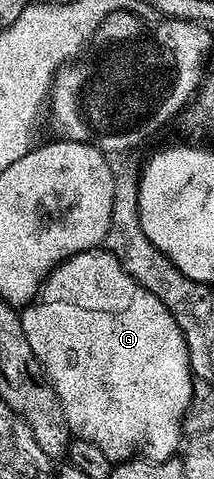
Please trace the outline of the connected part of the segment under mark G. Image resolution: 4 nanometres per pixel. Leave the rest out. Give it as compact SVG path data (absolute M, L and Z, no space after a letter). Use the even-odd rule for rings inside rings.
M130 281L130 313L118 313L118 317L110 317L110 311L96 311L78 307L73 303L48 302L43 299L35 300L25 306L20 313L24 335L28 335L28 347L32 347L32 355L42 365L42 372L46 374L47 381L56 391L60 399L60 407L64 407L64 419L68 419L68 427L75 438L96 443L104 455L112 463L121 463L131 459L145 459L155 463L167 461L169 457L179 452L178 440L184 437L182 420L186 418L186 409L194 398L195 378L190 372L190 352L182 333L182 328L176 323L171 311L158 297L152 295L143 285Z

